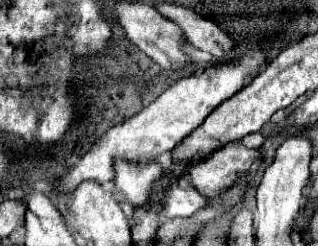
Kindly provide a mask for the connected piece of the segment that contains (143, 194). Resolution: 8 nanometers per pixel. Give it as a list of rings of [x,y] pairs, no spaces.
[[[115,162],[115,186],[125,194],[125,200],[133,208],[141,208],[151,198],[151,186],[161,178],[163,166],[159,162],[135,164],[135,162]]]

